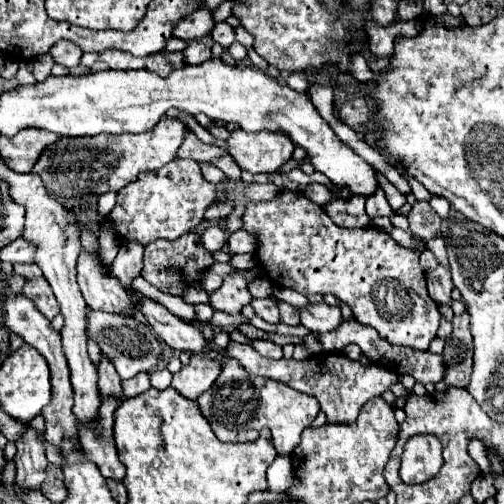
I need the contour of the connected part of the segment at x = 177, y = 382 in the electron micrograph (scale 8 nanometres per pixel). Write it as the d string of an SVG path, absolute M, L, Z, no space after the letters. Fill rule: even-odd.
M191 356L189 364L183 366L177 374L173 374L171 386L189 400L197 400L219 376L221 364L217 360L209 360L209 356Z

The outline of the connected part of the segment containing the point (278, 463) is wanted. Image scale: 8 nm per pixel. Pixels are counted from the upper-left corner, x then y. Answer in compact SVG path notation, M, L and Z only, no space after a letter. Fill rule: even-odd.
M277 456L267 470L267 482L271 492L285 492L293 484L291 456Z

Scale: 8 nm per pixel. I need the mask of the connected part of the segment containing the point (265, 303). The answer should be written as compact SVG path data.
M263 298L263 300L253 300L251 306L255 308L255 314L261 316L263 320L267 320L269 324L279 324L281 316L279 316L279 308L277 302L273 298Z

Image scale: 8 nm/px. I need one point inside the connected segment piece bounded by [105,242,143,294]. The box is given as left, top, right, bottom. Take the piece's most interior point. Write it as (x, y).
(128, 263)

